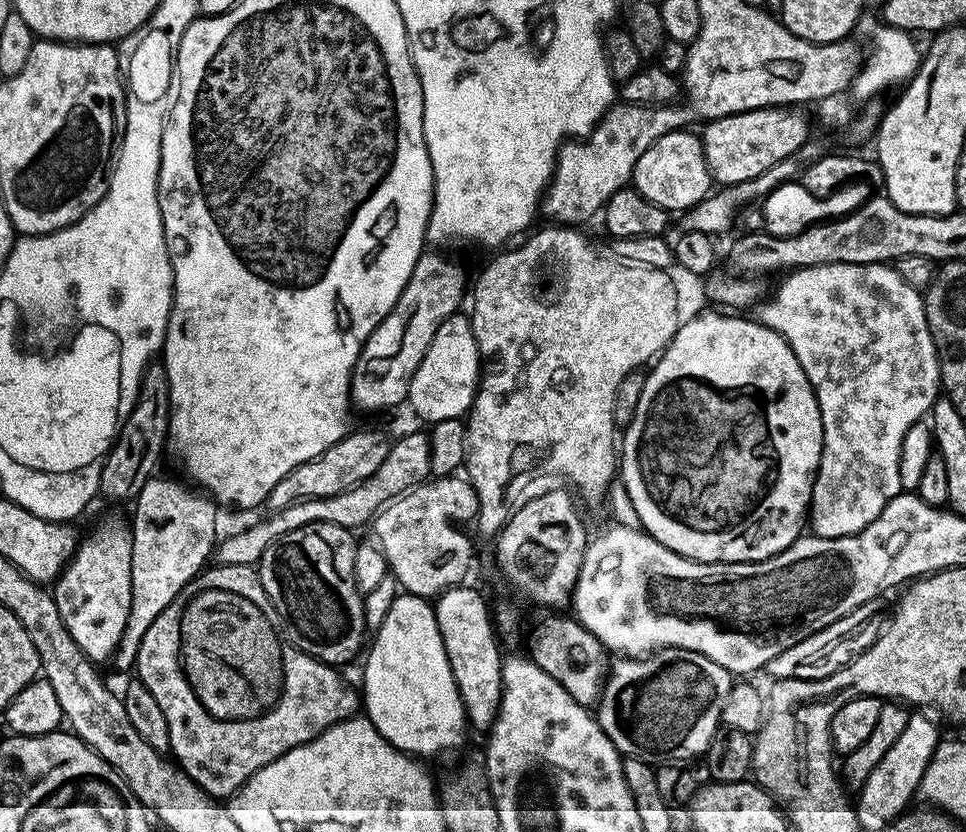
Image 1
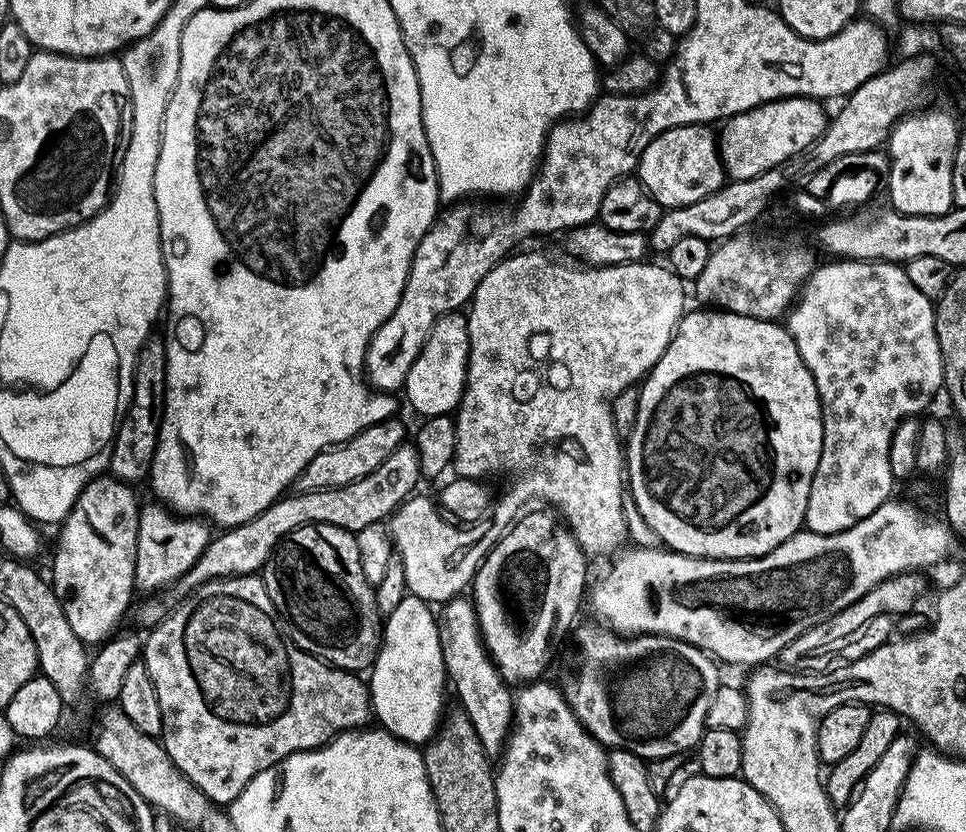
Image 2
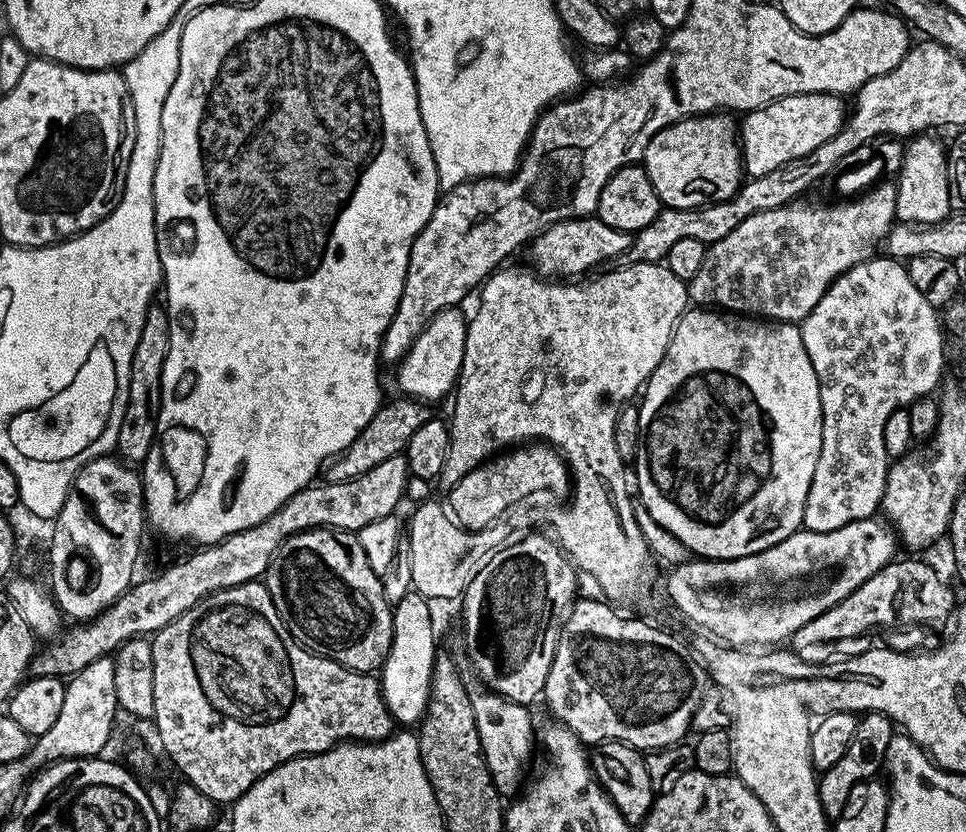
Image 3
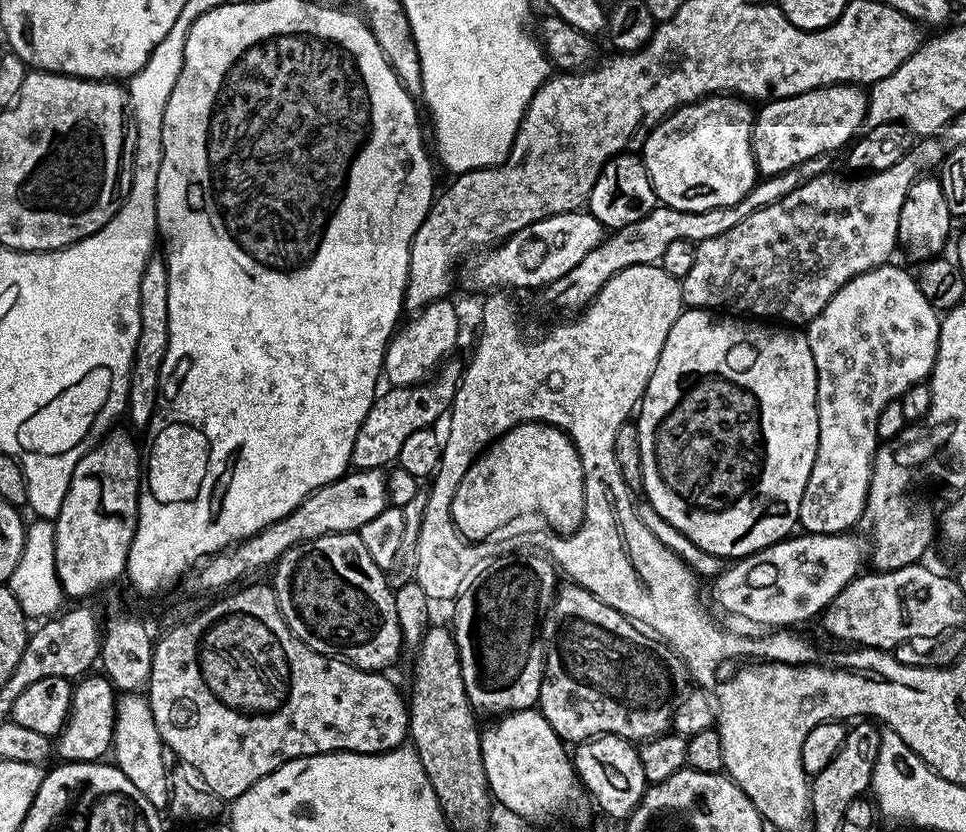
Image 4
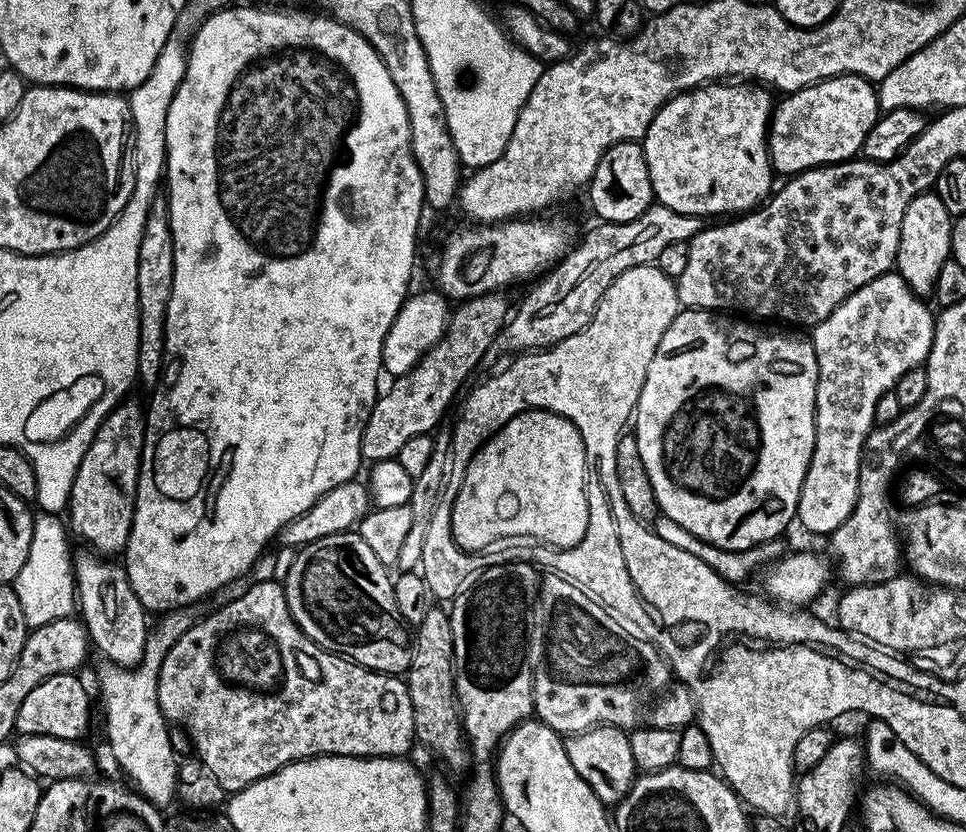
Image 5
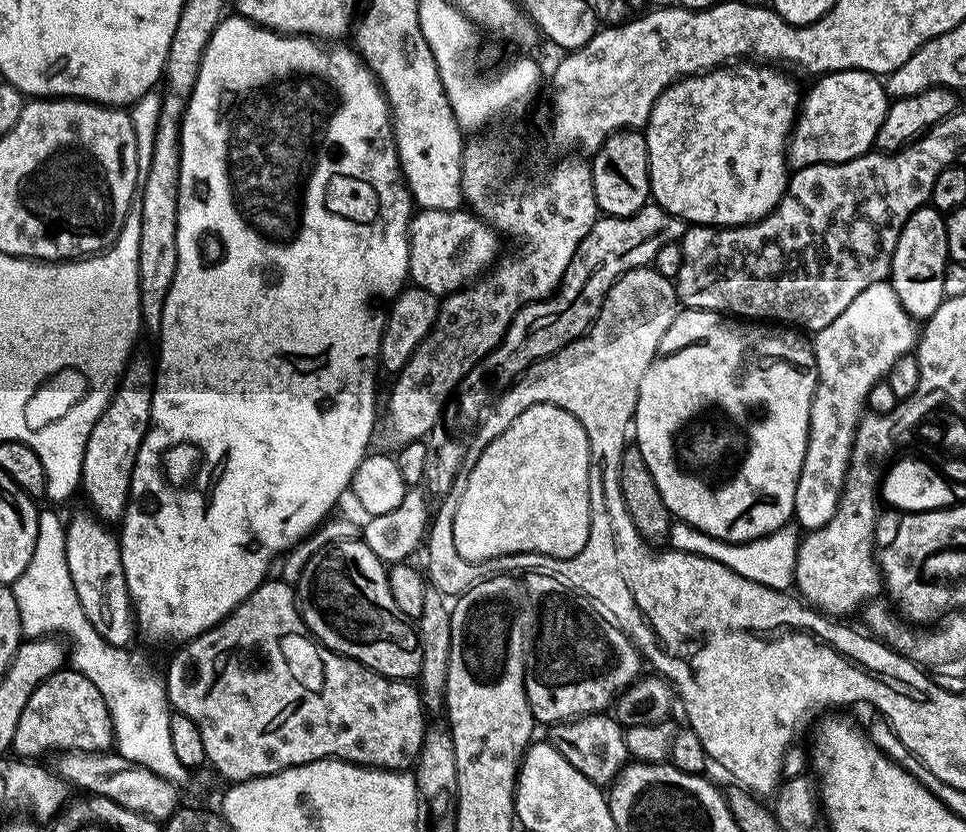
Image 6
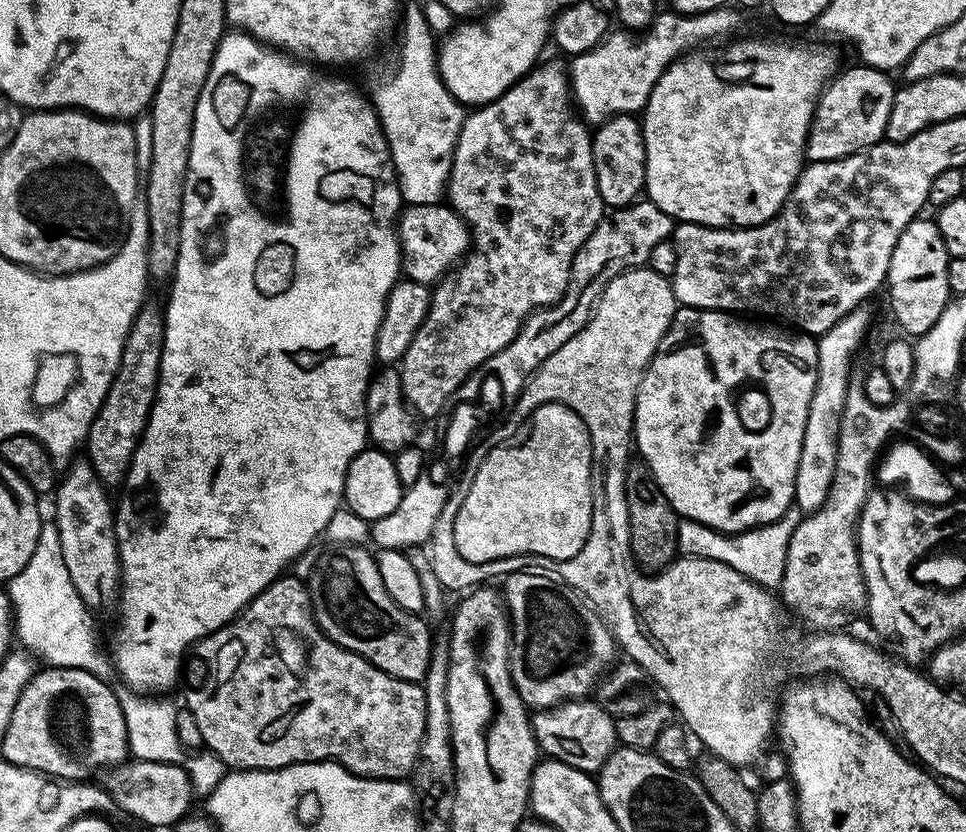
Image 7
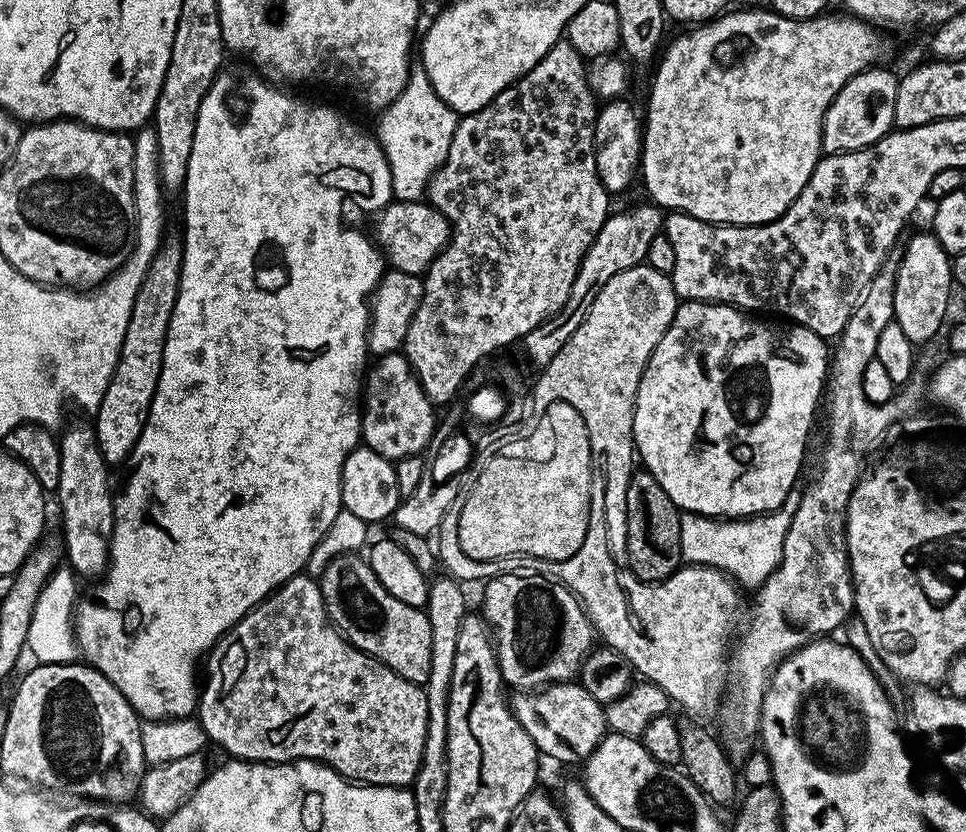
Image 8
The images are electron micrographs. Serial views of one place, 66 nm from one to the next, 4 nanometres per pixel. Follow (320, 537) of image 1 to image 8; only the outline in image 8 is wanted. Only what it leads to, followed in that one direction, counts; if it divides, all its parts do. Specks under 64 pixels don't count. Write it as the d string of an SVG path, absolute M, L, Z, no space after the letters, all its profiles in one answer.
M360 554L336 556L318 577L328 619L343 636L367 656L379 660L402 678L425 685L430 678L430 622L424 608L406 606L378 582L367 559Z

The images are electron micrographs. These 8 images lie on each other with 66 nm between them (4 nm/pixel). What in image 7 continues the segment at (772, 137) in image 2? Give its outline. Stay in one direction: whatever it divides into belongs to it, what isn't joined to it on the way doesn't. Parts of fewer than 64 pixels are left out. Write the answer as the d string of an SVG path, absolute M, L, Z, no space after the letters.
M855 66L848 68L829 80L816 101L816 108L812 111L812 125L808 131L808 147L806 156L809 161L837 160L846 158L855 152L863 152L872 144L881 143L885 139L884 131L890 118L892 103L896 97L897 85L892 84L892 76L886 72L880 72L876 68L867 66Z

